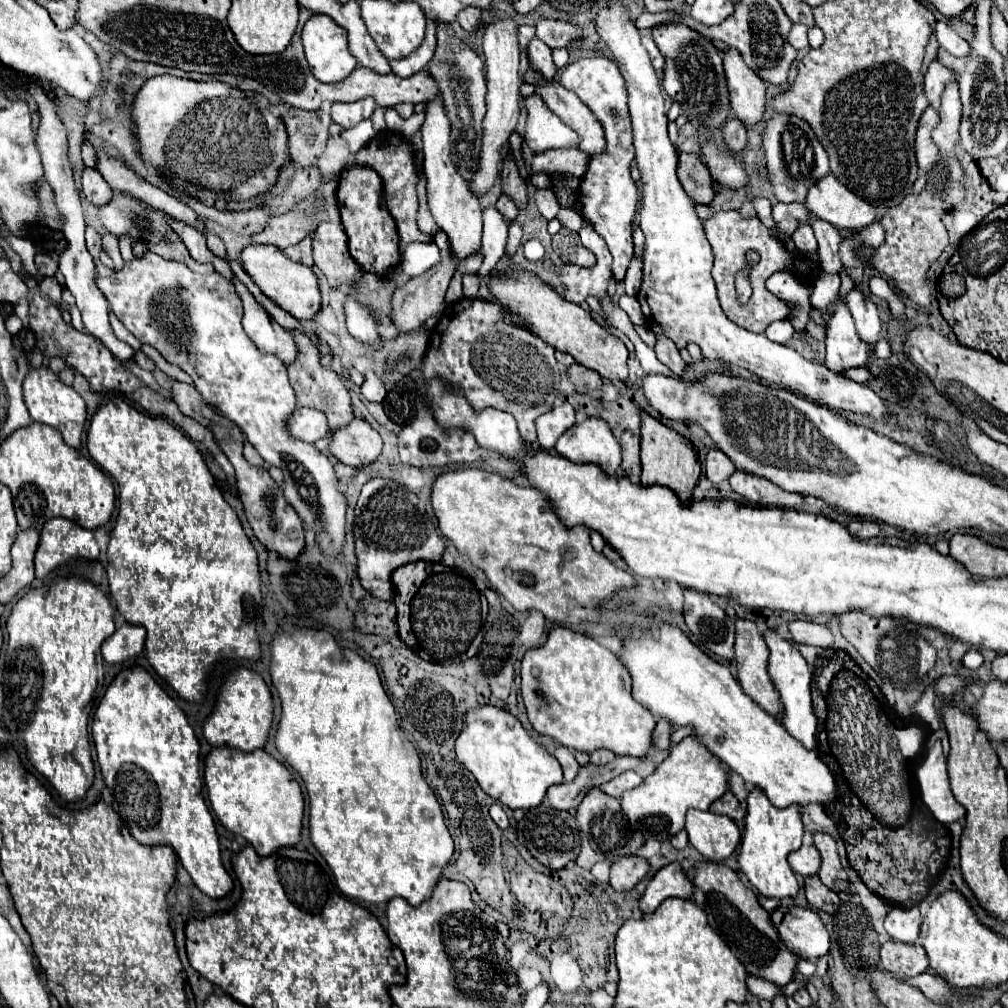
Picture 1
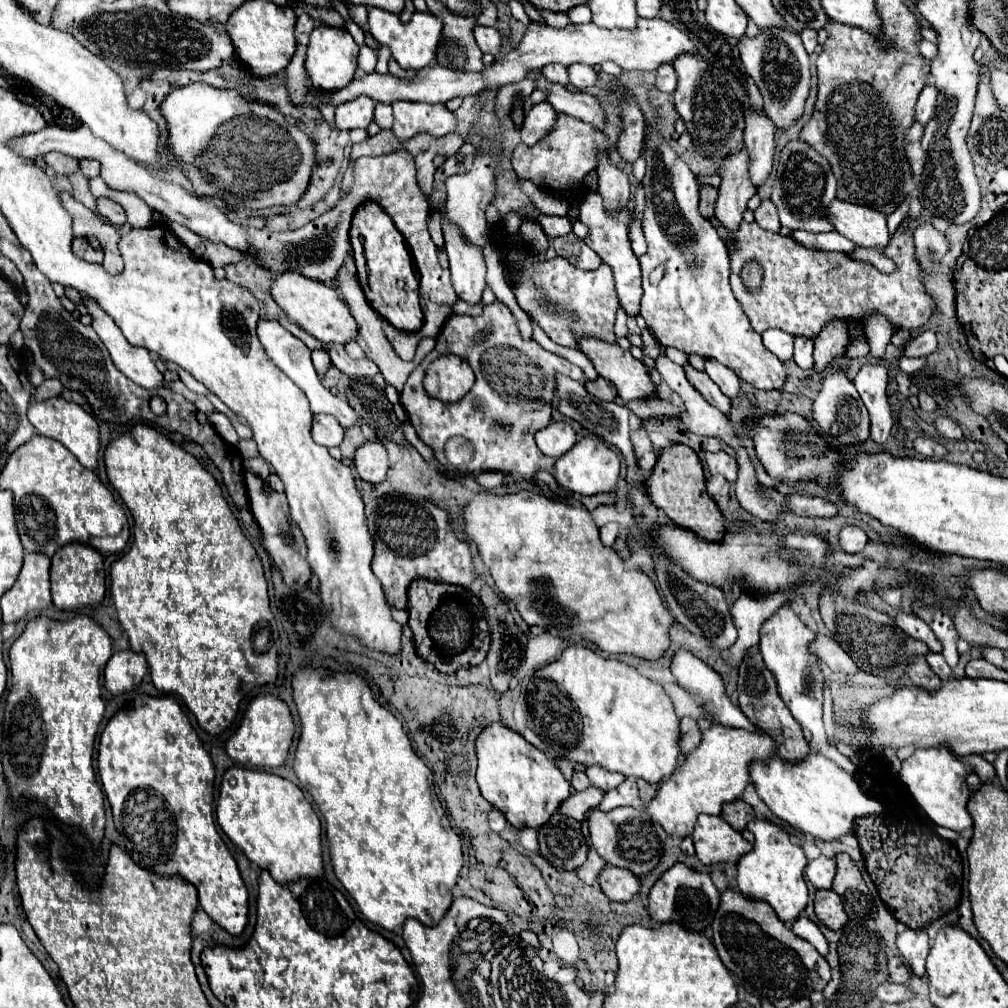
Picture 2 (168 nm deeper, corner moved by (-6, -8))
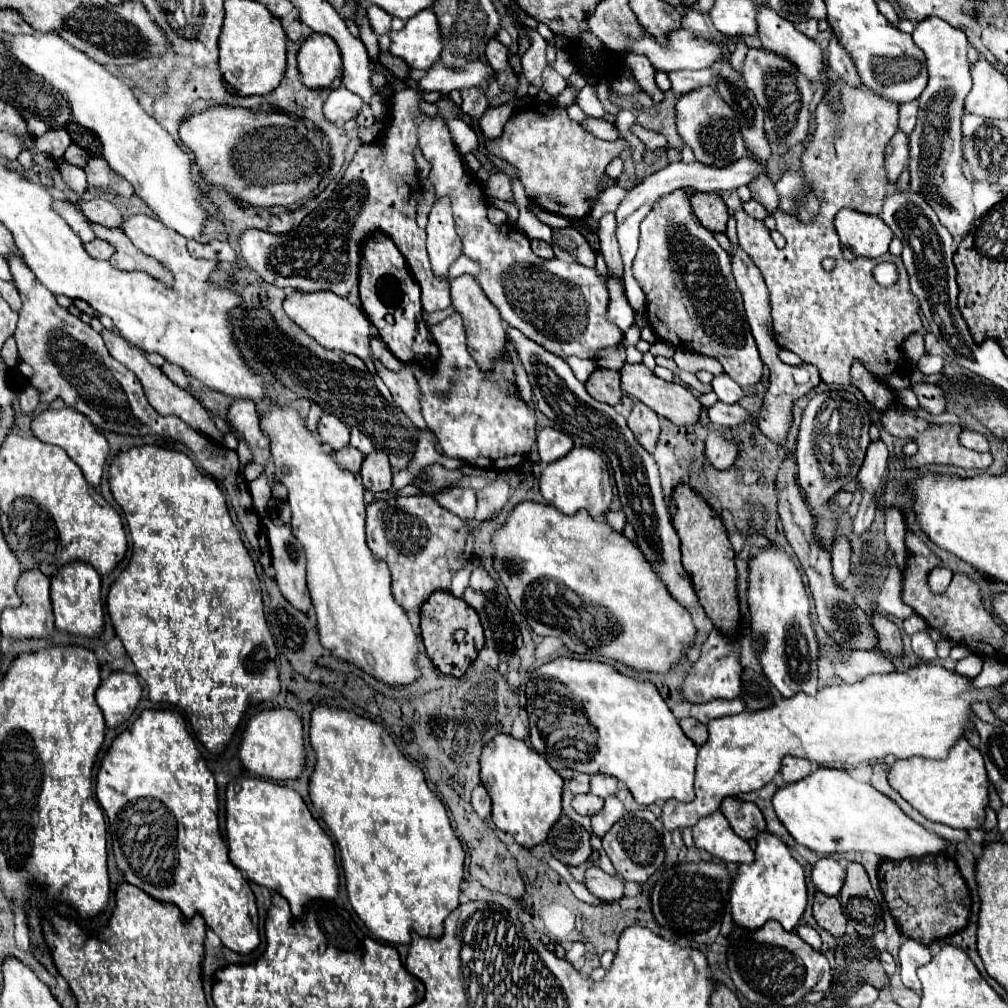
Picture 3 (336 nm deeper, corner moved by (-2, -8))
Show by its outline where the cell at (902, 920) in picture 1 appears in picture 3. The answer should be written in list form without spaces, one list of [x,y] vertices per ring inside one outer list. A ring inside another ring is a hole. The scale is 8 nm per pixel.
[[[912,939],[904,941],[904,945],[900,947],[900,975],[902,975],[902,983],[908,989],[920,993],[922,985],[920,985],[916,971],[918,971],[918,967],[926,965],[930,959],[932,959],[932,955],[926,945],[912,941]]]

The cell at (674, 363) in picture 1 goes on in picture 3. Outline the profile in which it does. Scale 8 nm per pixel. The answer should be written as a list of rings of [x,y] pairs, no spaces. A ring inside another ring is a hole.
[[[720,401],[720,403],[716,403],[716,405],[712,405],[708,409],[708,417],[710,417],[710,421],[714,425],[720,425],[720,427],[738,427],[744,421],[750,419],[750,413],[744,407],[740,407],[738,403],[736,405],[724,405]]]

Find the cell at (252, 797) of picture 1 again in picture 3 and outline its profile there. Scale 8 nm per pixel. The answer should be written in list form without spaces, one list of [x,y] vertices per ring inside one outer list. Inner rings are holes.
[[[244,777],[242,781],[230,783],[230,787],[226,789],[226,831],[232,865],[240,869],[252,883],[284,897],[290,903],[292,915],[300,917],[308,901],[336,901],[338,869],[332,839],[324,833],[324,829],[308,811],[304,799],[294,789],[252,777]]]

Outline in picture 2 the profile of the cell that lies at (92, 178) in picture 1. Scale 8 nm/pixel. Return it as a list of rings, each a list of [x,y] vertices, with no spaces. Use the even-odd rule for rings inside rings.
[[[100,197],[100,199],[96,199],[96,203],[98,203],[98,213],[104,219],[108,219],[110,223],[114,223],[114,225],[124,225],[126,223],[126,213],[124,213],[122,205],[118,205],[116,201],[112,201],[108,197]]]

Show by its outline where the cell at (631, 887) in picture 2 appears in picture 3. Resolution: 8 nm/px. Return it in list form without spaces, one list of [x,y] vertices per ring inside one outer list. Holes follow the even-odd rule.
[[[596,865],[586,871],[584,885],[586,885],[586,889],[588,889],[592,895],[596,895],[596,897],[598,897],[600,901],[604,901],[604,903],[618,901],[618,899],[622,899],[622,893],[624,893],[624,883],[622,883],[622,879],[604,873],[604,871],[602,871],[600,867],[596,867]]]

